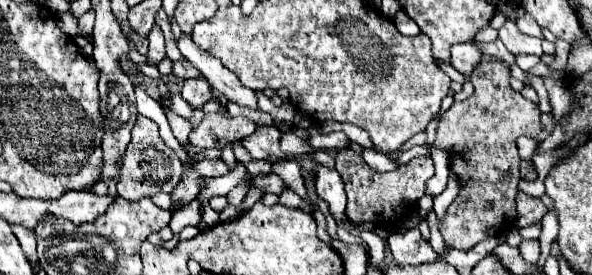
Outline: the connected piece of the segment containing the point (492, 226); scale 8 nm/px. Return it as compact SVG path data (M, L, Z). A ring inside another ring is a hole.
M488 59L476 65L470 75L474 85L474 93L464 101L454 101L448 111L440 115L440 123L436 129L436 145L448 151L450 167L460 183L460 193L448 207L444 221L440 223L440 233L449 248L472 249L476 243L502 235L516 225L516 191L520 181L520 155L516 147L516 139L520 135L528 135L536 139L542 133L540 109L536 103L522 97L520 91L514 91L510 85L510 67L504 61Z

